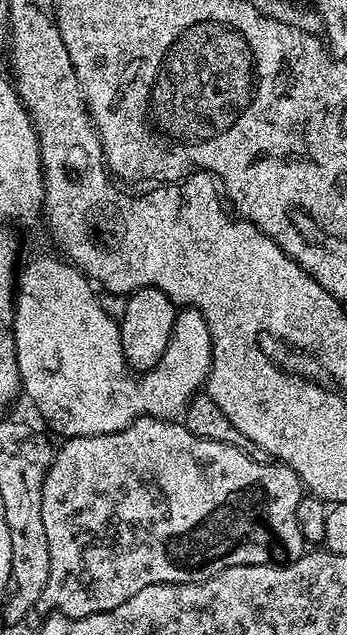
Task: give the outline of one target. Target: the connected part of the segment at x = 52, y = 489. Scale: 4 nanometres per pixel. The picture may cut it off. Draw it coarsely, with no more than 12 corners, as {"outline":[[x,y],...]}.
{"outline":[[142,416],[64,439],[43,602],[306,553],[289,467]]}

